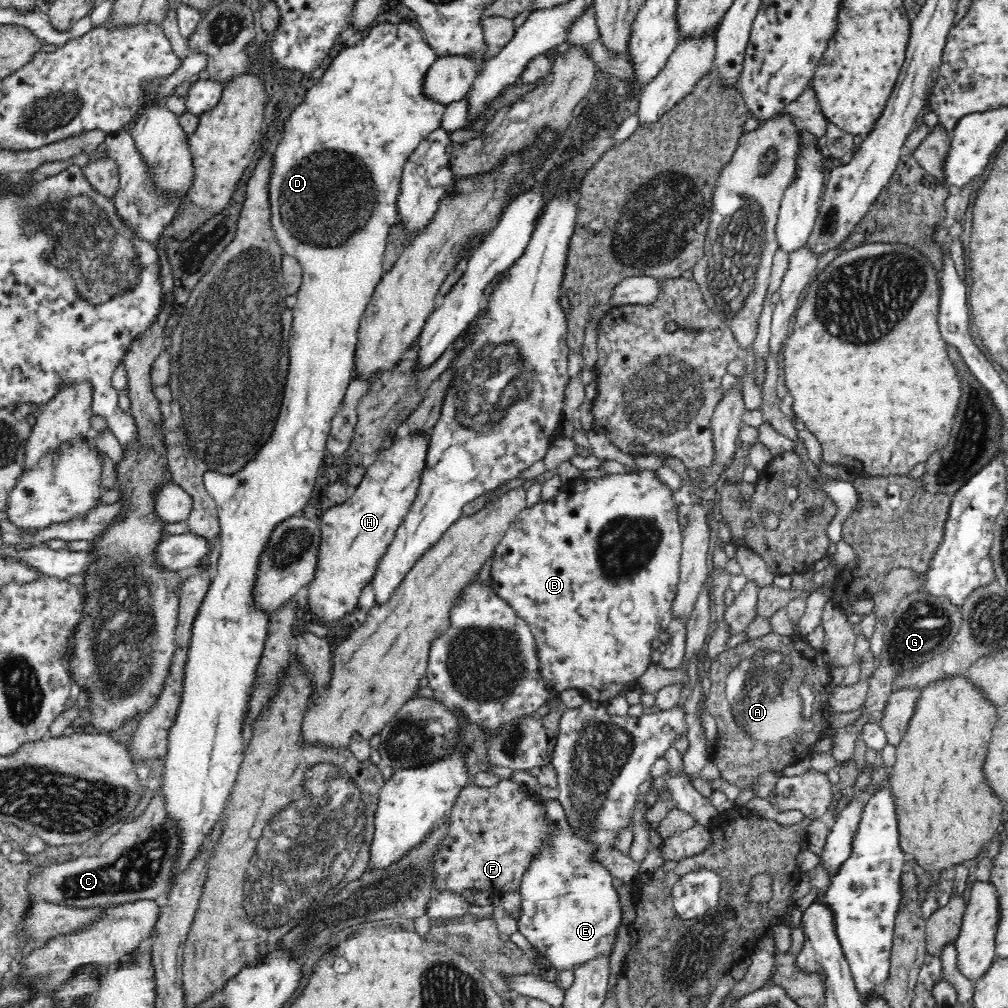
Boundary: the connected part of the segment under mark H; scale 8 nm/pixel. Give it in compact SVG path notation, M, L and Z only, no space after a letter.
M432 432L410 433L406 438L394 434L392 443L376 454L372 464L365 466L366 473L349 497L324 512L319 563L306 598L309 610L323 622L348 616L358 606L362 590L372 582L380 557L418 494L430 436Z

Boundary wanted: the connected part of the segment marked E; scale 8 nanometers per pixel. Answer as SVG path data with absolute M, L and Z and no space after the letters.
M548 799L545 803L546 814L544 820L548 824L554 824L554 832L550 834L549 842L546 842L542 854L528 867L524 873L519 890L521 894L522 916L517 920L519 932L535 946L541 956L549 960L551 966L558 970L574 970L576 964L582 964L584 960L590 960L592 956L598 956L602 952L613 952L615 937L618 927L623 920L623 912L619 904L619 895L612 884L613 876L610 871L596 863L596 859L590 857L597 849L594 844L581 840L572 827L568 825L568 817L564 813L560 800Z

